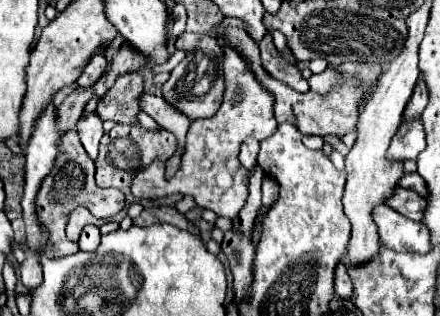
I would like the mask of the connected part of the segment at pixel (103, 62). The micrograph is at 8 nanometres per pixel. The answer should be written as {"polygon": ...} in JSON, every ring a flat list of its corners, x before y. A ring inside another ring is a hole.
{"polygon":[[93,55,93,59,85,67,83,75,77,79,77,85,79,87,93,87,97,83,97,79,103,75,105,67,107,67,107,59,103,55]]}

